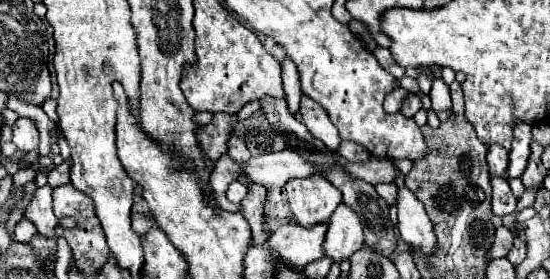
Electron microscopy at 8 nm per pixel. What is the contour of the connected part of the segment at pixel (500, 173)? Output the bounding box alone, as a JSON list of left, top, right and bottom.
[486,145,508,179]

